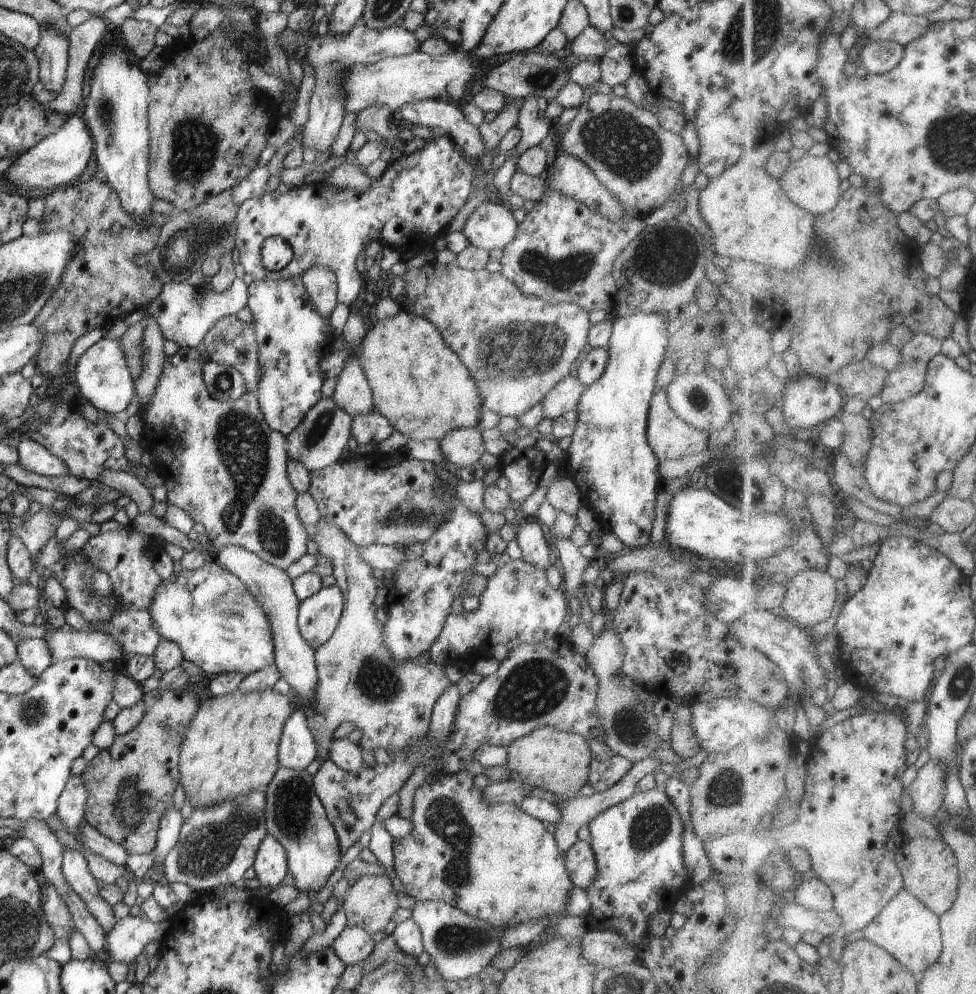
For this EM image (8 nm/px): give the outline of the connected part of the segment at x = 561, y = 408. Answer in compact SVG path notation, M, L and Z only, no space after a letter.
M574 374L563 378L543 398L541 402L543 418L555 420L555 418L576 409L585 388Z

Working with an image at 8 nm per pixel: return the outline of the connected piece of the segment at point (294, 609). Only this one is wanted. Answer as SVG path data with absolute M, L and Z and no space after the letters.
M225 546L214 551L211 557L226 570L235 574L240 582L248 589L252 598L261 606L269 620L273 640L273 664L279 670L281 677L288 682L291 688L298 692L298 699L309 699L310 706L314 705L318 680L315 663L315 650L300 634L297 618L301 603L293 589L293 580L285 570L264 562L257 554L251 553L242 547Z

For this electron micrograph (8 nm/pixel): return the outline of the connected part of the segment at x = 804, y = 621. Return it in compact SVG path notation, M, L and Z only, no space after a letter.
M810 569L801 572L793 579L784 580L786 581L786 586L788 586L788 592L781 612L788 618L793 619L809 630L837 616L840 609L836 601L839 597L838 588L836 588L837 578L832 576L829 570Z

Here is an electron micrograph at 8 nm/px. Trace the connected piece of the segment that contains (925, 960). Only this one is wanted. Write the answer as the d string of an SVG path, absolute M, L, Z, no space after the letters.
M908 889L900 892L877 920L865 928L864 934L873 943L887 948L919 977L940 960L945 947L943 920L916 893Z

